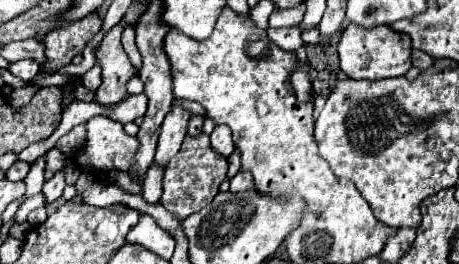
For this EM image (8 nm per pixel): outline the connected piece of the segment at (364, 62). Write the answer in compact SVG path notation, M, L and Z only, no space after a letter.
M348 24L342 32L338 54L340 54L340 68L346 72L348 78L368 78L368 80L380 80L380 78L392 78L392 76L404 76L410 68L410 36L404 32L396 32L390 26L384 28L360 28L356 24Z

